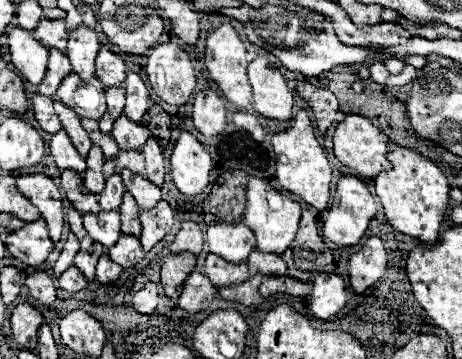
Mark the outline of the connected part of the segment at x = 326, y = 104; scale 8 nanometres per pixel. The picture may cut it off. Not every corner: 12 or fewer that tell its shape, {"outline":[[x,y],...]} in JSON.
{"outline":[[310,82],[296,90],[314,110],[324,134],[338,112],[338,98]]}

